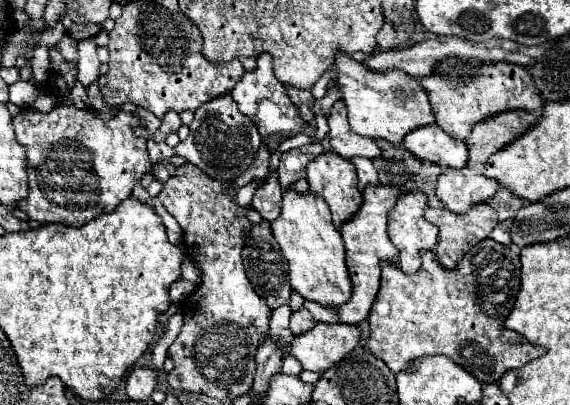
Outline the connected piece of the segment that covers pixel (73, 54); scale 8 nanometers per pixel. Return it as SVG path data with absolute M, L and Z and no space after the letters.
M65 33L63 35L63 39L61 39L61 43L57 43L55 45L55 49L65 57L65 61L67 63L77 63L77 55L79 55L79 51L77 51L77 41L69 35L69 33Z

